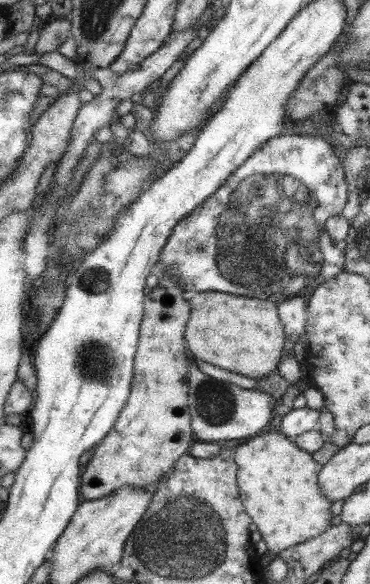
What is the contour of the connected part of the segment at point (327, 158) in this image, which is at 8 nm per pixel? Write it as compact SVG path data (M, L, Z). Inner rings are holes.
M316 132L281 134L266 142L219 190L179 221L160 252L157 266L164 276L173 276L185 291L197 294L221 292L267 298L271 302L285 302L297 296L309 300L321 284L344 271L346 261L342 245L336 243L326 229L326 220L342 214L349 193L342 160L335 155L332 145Z

